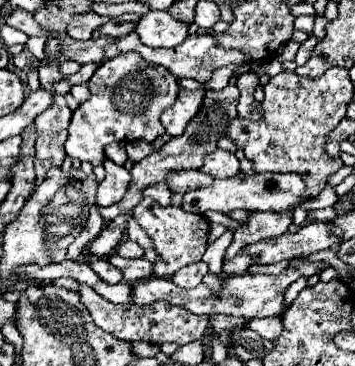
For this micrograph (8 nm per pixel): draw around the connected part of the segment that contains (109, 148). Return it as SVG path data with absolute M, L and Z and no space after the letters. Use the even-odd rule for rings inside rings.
M112 143L112 145L106 145L104 153L106 153L108 159L112 159L112 161L118 163L118 165L124 165L124 161L126 161L126 149L124 149L124 143Z

